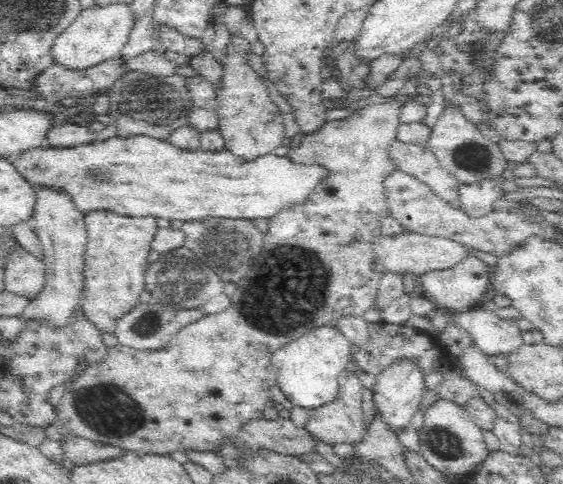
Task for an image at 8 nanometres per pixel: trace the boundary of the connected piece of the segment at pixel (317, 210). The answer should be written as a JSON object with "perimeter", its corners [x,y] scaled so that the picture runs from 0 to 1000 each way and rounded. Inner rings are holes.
{"perimeter":[[[705,194],[687,200],[680,213],[663,213],[641,225],[623,231],[616,242],[604,248],[579,252],[574,262],[551,277],[540,277],[533,302],[513,312],[512,322],[535,337],[565,337],[583,345],[591,362],[586,372],[568,378],[549,415],[549,424],[538,428],[520,428],[517,436],[492,440],[485,457],[478,457],[478,477],[469,483],[469,506],[465,525],[455,531],[446,545],[446,556],[421,587],[416,607],[410,612],[410,630],[382,651],[362,651],[343,667],[323,676],[306,698],[302,709],[286,723],[240,723],[233,717],[211,713],[204,719],[194,719],[187,738],[171,752],[149,760],[146,769],[133,777],[133,783],[123,789],[121,802],[115,802],[114,814],[103,829],[98,843],[98,864],[80,878],[80,899],[83,905],[98,911],[115,911],[117,903],[126,899],[133,903],[151,903],[158,911],[172,915],[202,919],[224,930],[245,932],[252,938],[307,938],[321,934],[321,928],[339,928],[343,932],[378,934],[385,928],[389,911],[403,899],[416,895],[432,874],[440,868],[467,864],[469,845],[483,833],[478,820],[481,800],[494,795],[488,760],[483,756],[483,736],[490,723],[503,713],[515,709],[520,700],[536,696],[551,684],[590,684],[599,659],[613,651],[645,653],[645,649],[663,632],[666,610],[670,610],[671,583],[682,568],[682,556],[668,539],[663,521],[663,494],[675,486],[675,455],[689,442],[684,401],[680,401],[680,370],[684,357],[698,353],[698,335],[687,320],[687,308],[694,291],[703,283],[707,262],[712,258],[710,233],[719,217],[716,209],[705,207]]]}

